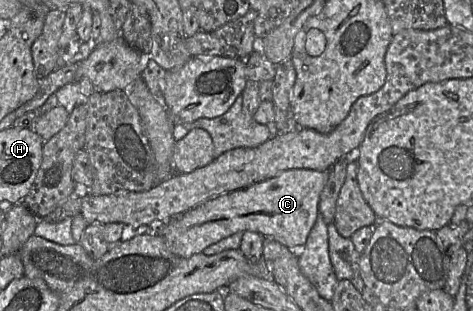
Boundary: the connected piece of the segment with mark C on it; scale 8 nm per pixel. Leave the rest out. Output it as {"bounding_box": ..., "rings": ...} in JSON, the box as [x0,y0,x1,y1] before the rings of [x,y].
{"bounding_box":[144,169,329,258],"rings":[[[291,169],[283,171],[275,177],[208,200],[184,214],[158,225],[161,226],[158,230],[147,228],[144,231],[157,231],[165,240],[167,248],[181,258],[189,258],[194,254],[201,253],[206,247],[237,232],[245,231],[255,232],[265,239],[275,240],[293,252],[301,251],[319,216],[320,197],[328,178],[329,170]]]}

